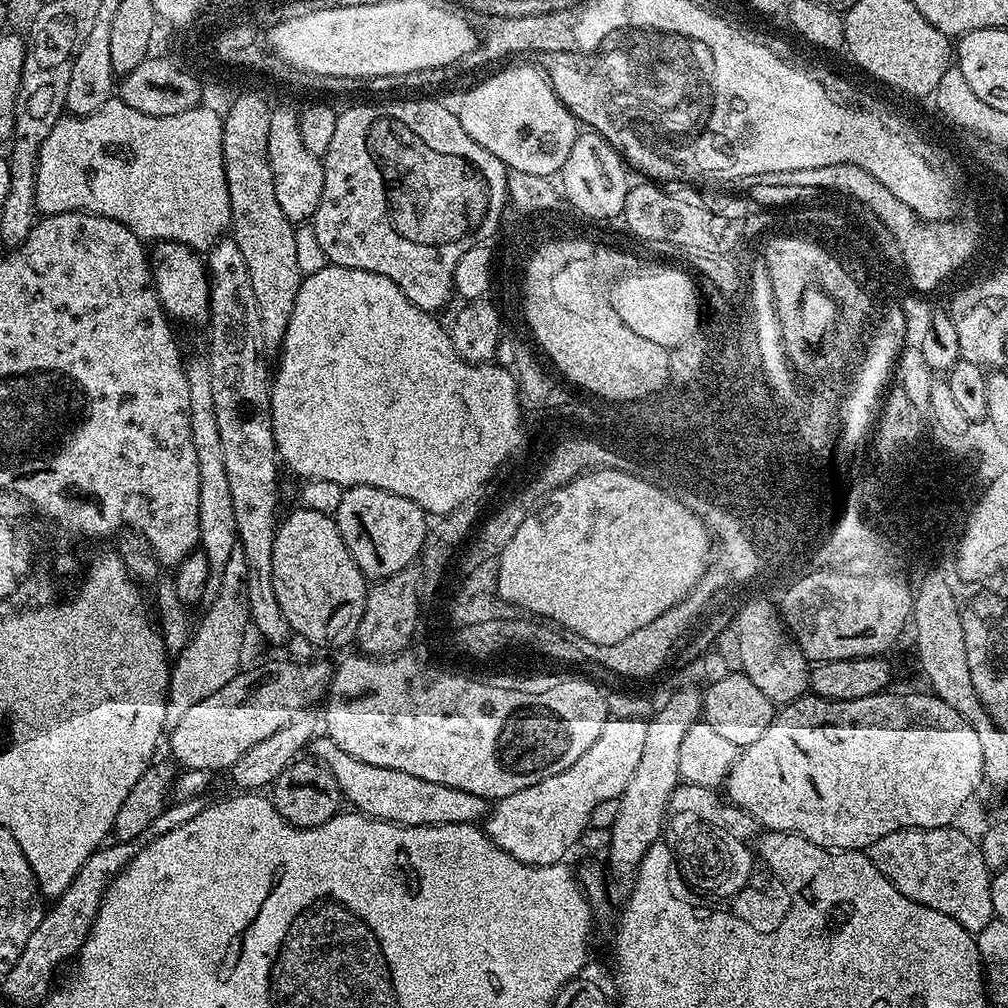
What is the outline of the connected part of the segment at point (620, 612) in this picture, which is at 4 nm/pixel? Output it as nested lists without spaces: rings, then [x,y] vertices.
[[[604,472],[585,477],[575,477],[568,483],[560,485],[551,493],[552,496],[540,509],[529,511],[528,517],[518,526],[514,538],[506,542],[506,550],[498,557],[497,570],[497,590],[502,599],[515,605],[517,609],[525,608],[525,613],[531,614],[536,618],[543,618],[553,625],[559,626],[569,632],[586,638],[590,642],[599,644],[613,644],[622,642],[622,638],[630,638],[634,630],[642,630],[646,622],[654,622],[658,614],[670,610],[670,606],[678,604],[680,596],[687,592],[689,585],[700,575],[704,566],[705,553],[705,534],[701,531],[700,524],[689,516],[678,504],[672,503],[667,496],[660,495],[655,488],[650,488],[639,480],[634,480],[629,476],[622,476],[620,473]]]

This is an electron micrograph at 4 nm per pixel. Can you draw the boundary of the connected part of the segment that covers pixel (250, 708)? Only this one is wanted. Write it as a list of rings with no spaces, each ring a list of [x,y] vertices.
[[[316,660],[313,664],[264,664],[249,672],[237,672],[233,680],[225,680],[222,690],[210,694],[210,698],[202,698],[202,702],[194,702],[190,710],[175,717],[176,725],[174,720],[166,740],[166,744],[172,747],[171,759],[181,769],[193,768],[209,774],[220,772],[223,768],[224,771],[231,770],[234,762],[238,762],[238,758],[242,758],[246,750],[254,750],[258,742],[263,742],[270,738],[270,734],[282,730],[303,708],[319,705],[327,697],[333,671],[331,663],[328,665],[324,660]]]

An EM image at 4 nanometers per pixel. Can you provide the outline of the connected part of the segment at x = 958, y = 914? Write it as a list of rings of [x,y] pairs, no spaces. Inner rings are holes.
[[[957,826],[946,828],[899,828],[886,838],[878,838],[870,849],[874,866],[887,880],[922,906],[954,918],[958,926],[979,934],[994,919],[991,902],[993,873],[982,862],[982,850]]]

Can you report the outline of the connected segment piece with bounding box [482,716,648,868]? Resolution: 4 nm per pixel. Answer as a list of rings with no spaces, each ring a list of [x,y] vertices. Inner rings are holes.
[[[640,718],[608,719],[598,742],[594,742],[574,766],[562,770],[562,774],[542,778],[542,782],[534,782],[534,786],[526,786],[526,790],[518,790],[518,794],[495,801],[482,824],[485,834],[523,864],[533,864],[537,868],[561,863],[564,855],[577,847],[582,832],[591,825],[594,806],[607,799],[620,799],[630,778],[634,778],[647,729],[647,723]]]

